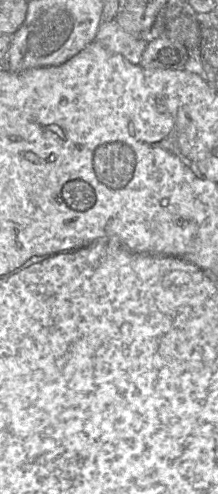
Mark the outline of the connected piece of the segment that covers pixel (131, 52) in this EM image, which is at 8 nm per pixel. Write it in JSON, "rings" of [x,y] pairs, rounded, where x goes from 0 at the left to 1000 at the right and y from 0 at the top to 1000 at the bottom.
{"rings":[[[528,38],[463,45],[427,83],[638,132],[674,91],[674,79],[578,65]]]}

